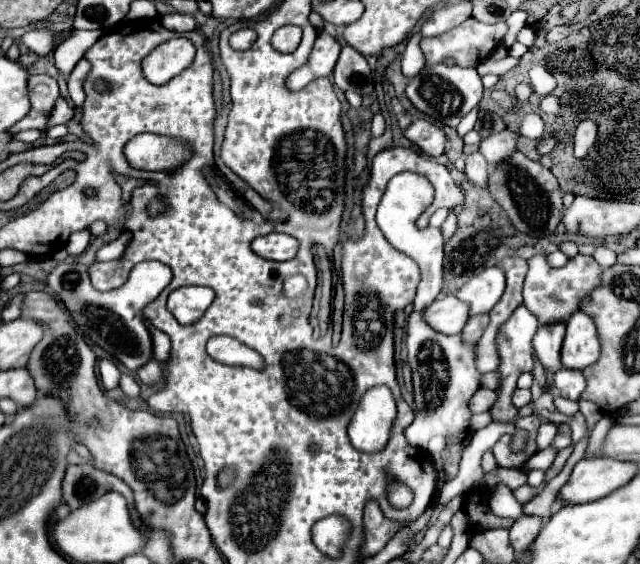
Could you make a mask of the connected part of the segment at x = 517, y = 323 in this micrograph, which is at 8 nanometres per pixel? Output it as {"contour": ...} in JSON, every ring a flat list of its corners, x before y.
{"contour":[[519,305,511,319,501,327,499,335,497,335,497,347,499,347,499,355,501,355,501,385,497,389,499,393,499,399,497,403,491,407,491,415,493,419,497,421,507,421,507,419,517,419,517,409,513,407,511,403,511,391,515,391,515,385,517,385,517,377,523,373,523,371,529,371,535,367,535,359,533,359,533,345,531,345,531,339,537,331,537,325,539,325,539,319,525,307,525,305]]}

